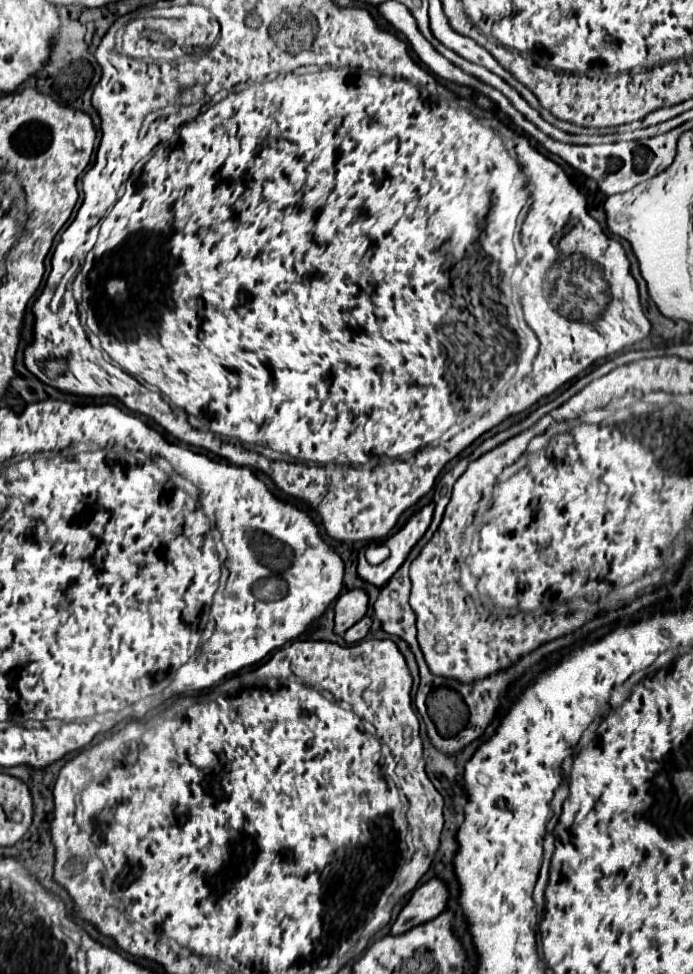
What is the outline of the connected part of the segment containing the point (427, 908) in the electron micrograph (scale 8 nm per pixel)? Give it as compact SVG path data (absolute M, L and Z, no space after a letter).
M430 878L426 884L418 886L412 892L412 898L398 914L398 920L392 924L390 934L402 934L414 926L424 924L426 920L436 918L448 906L450 890L442 878Z

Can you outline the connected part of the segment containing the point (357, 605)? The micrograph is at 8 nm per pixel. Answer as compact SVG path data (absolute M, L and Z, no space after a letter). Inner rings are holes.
M360 588L360 594L354 590L348 590L346 594L340 594L334 604L334 630L338 634L344 634L354 622L358 622L368 608L368 594L364 588Z

